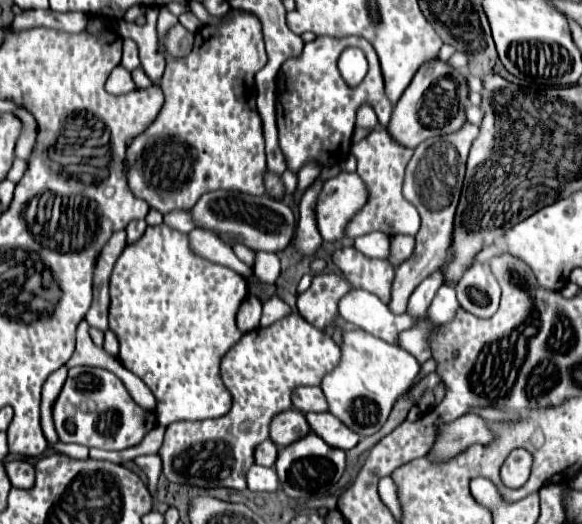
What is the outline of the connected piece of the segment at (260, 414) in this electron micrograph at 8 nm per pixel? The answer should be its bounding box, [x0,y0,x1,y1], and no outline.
[159,313,339,489]

